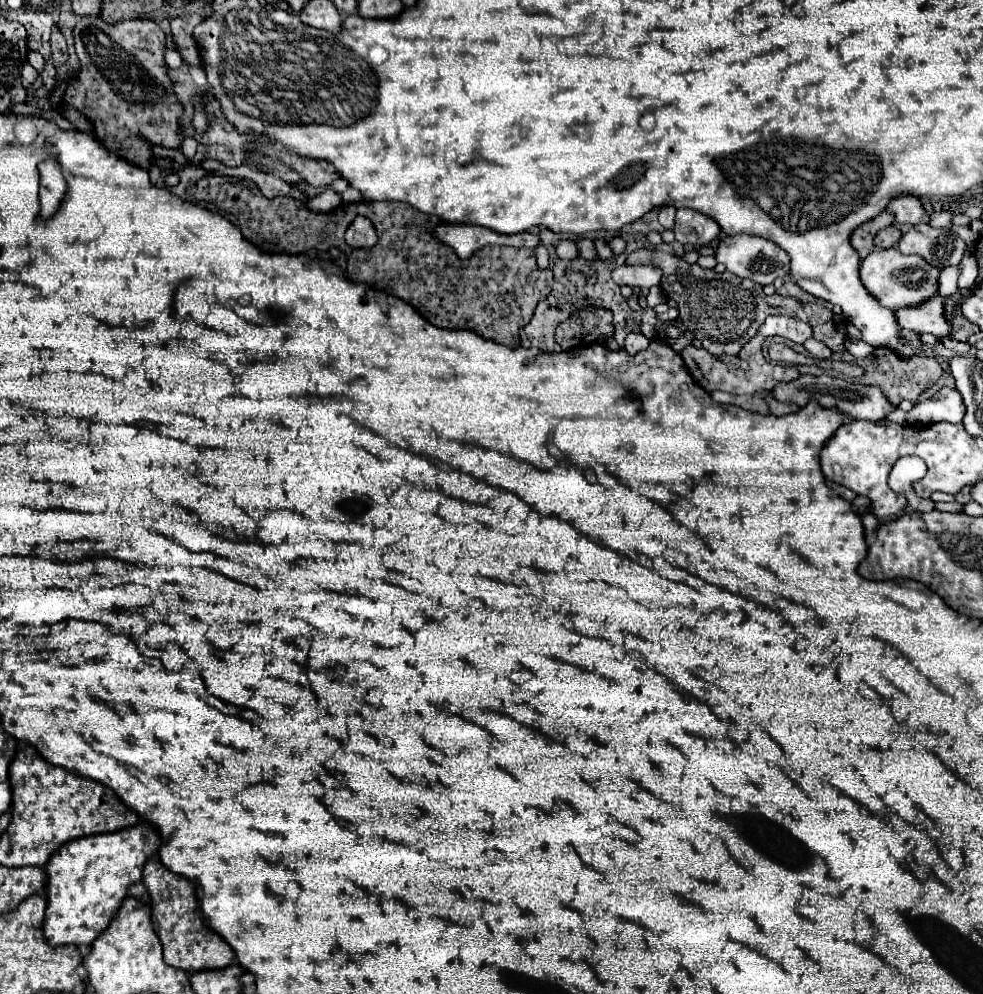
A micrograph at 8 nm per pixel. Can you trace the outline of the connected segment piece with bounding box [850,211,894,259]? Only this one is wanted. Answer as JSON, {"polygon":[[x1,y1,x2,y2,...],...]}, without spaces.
{"polygon":[[882,211,878,217,874,217,872,221,866,221,864,225,860,225,858,229,854,229,854,233,852,233,852,237,850,237,850,241,852,241,852,247,858,251,858,255,860,255,860,259,864,259,864,257,868,257,872,251,874,251,874,235,880,231,880,229,884,229,884,227,888,227,888,225,892,225,894,223,894,215,890,213,890,211]]}

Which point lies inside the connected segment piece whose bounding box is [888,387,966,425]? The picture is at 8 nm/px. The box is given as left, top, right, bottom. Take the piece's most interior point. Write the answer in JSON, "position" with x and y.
{"position":[946,405]}

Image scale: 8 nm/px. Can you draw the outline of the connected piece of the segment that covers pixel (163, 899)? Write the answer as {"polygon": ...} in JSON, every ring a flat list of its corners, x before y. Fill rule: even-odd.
{"polygon":[[154,855,144,867,142,881,152,895,152,923,164,945,164,961,168,965,196,973,204,969,228,967,236,959,232,947,222,939,222,935,218,935,204,923,196,899,196,889,190,879,172,873,168,867,162,865,160,857]]}

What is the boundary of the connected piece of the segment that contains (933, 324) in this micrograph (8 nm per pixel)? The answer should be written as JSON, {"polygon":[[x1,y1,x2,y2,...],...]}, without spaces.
{"polygon":[[940,295,924,301,918,309,894,309,900,329,914,333,932,333,944,337,950,333,950,327,944,319,944,299]]}

